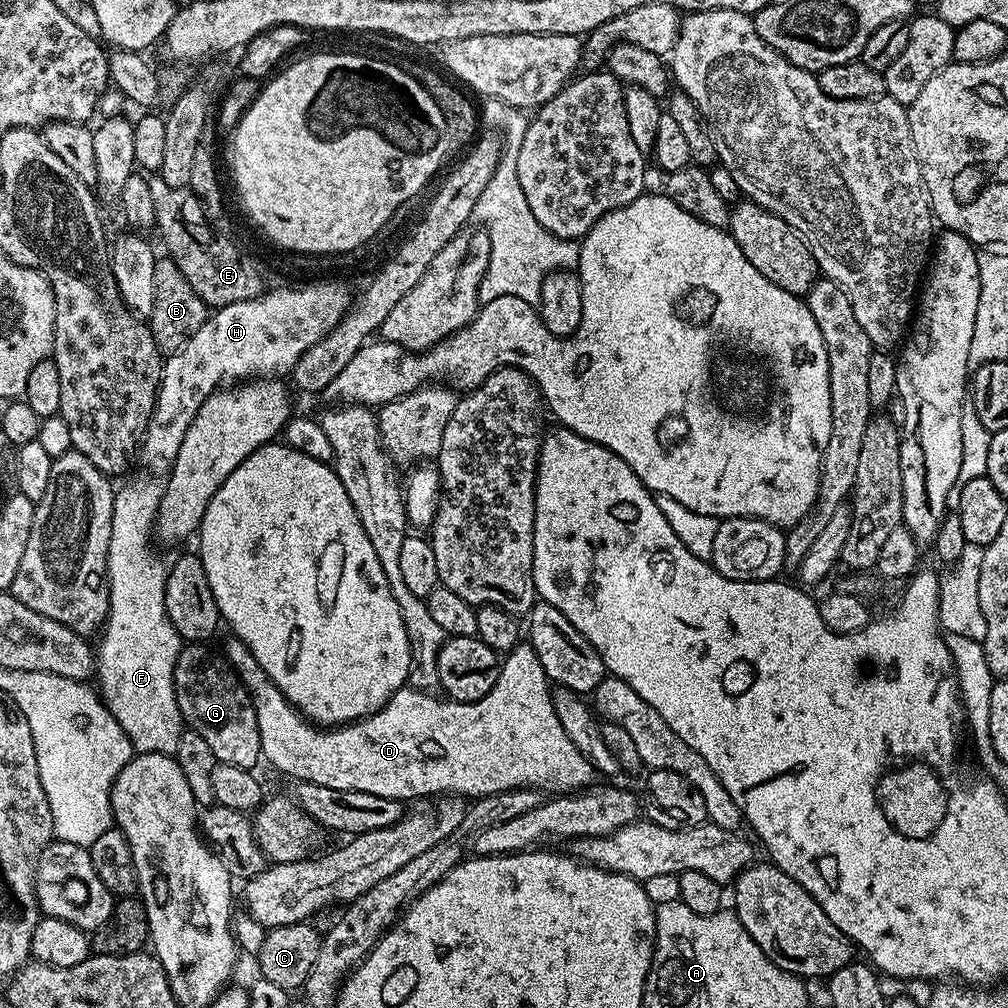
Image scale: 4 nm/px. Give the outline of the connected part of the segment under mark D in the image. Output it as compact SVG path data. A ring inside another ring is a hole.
M228 638L222 647L222 655L236 675L239 676L248 694L252 698L252 703L256 705L256 715L262 721L262 735L260 738L260 751L265 761L269 760L278 771L284 776L293 776L296 782L306 784L317 784L318 786L326 786L333 790L340 791L362 791L366 794L376 794L379 797L401 800L403 802L419 802L425 798L431 798L441 794L451 794L454 796L463 796L465 798L479 798L489 796L495 792L502 790L510 790L511 788L535 788L543 790L548 794L572 794L577 790L583 790L593 783L594 769L591 761L579 752L574 742L567 737L566 730L562 728L562 723L555 714L552 705L552 688L548 675L544 672L542 662L536 656L536 651L532 648L531 643L521 642L516 645L513 652L507 653L503 657L500 666L500 677L498 682L490 690L490 694L486 694L482 699L475 700L473 704L458 704L455 700L441 698L439 695L433 694L428 690L421 690L411 686L400 688L394 693L390 699L380 708L374 715L365 716L363 720L358 720L343 726L336 726L329 730L324 726L317 726L311 723L305 716L297 710L294 705L284 697L282 690L278 690L278 686L274 686L274 682L266 674L266 670L262 670L262 666L258 666L258 658L254 658L254 654L250 654L250 650L243 644L241 640Z

